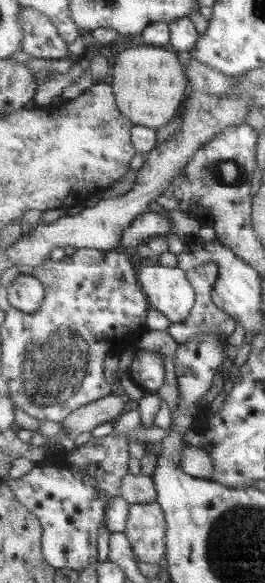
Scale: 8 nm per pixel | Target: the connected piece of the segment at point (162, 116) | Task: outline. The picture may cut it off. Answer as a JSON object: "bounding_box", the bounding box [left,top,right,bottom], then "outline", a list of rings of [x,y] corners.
{"bounding_box":[109,44,188,128],"outline":[[[143,44],[124,50],[115,59],[109,80],[119,110],[135,125],[151,128],[167,126],[187,101],[188,75],[185,64],[169,50]]]}

